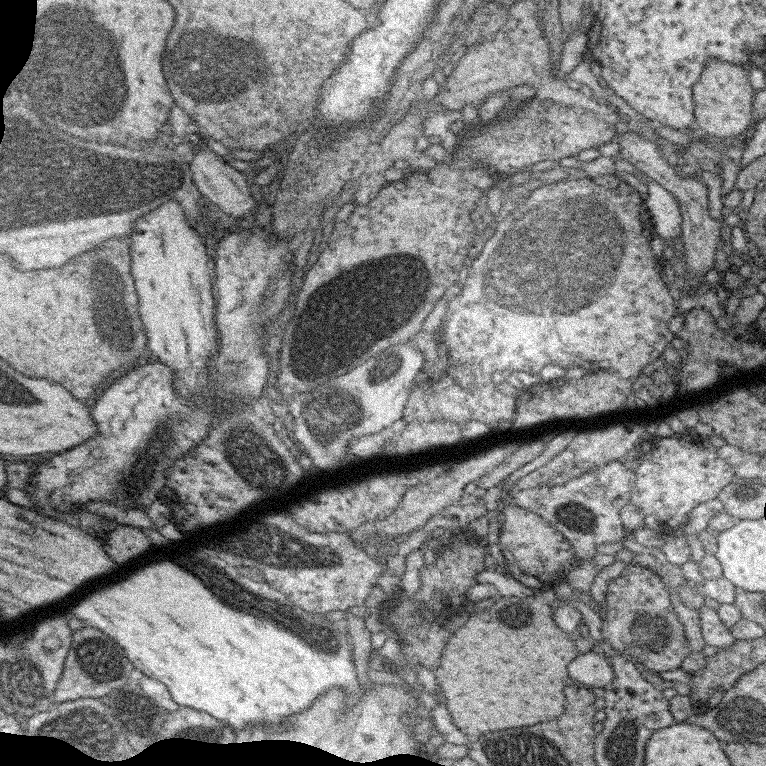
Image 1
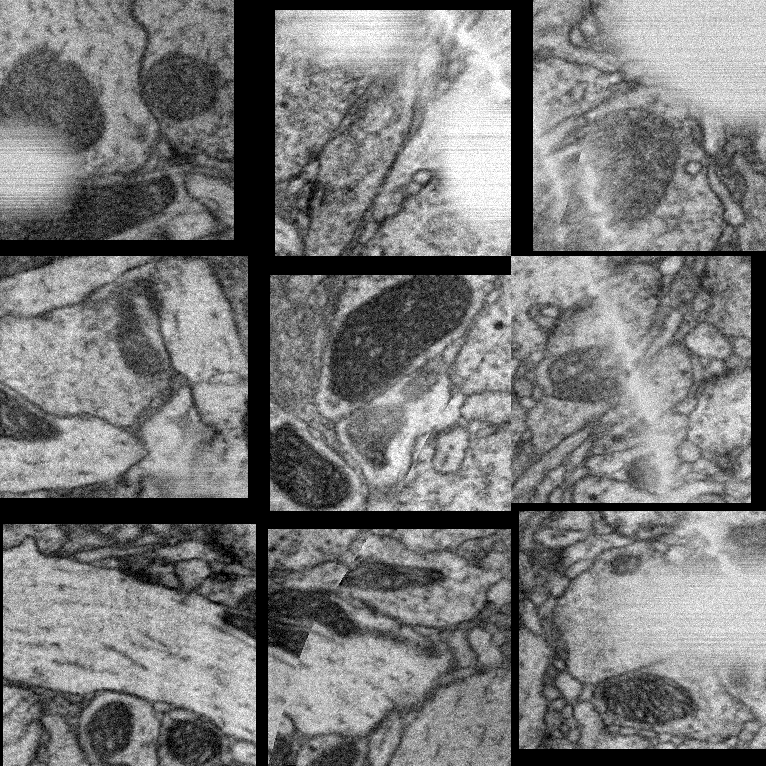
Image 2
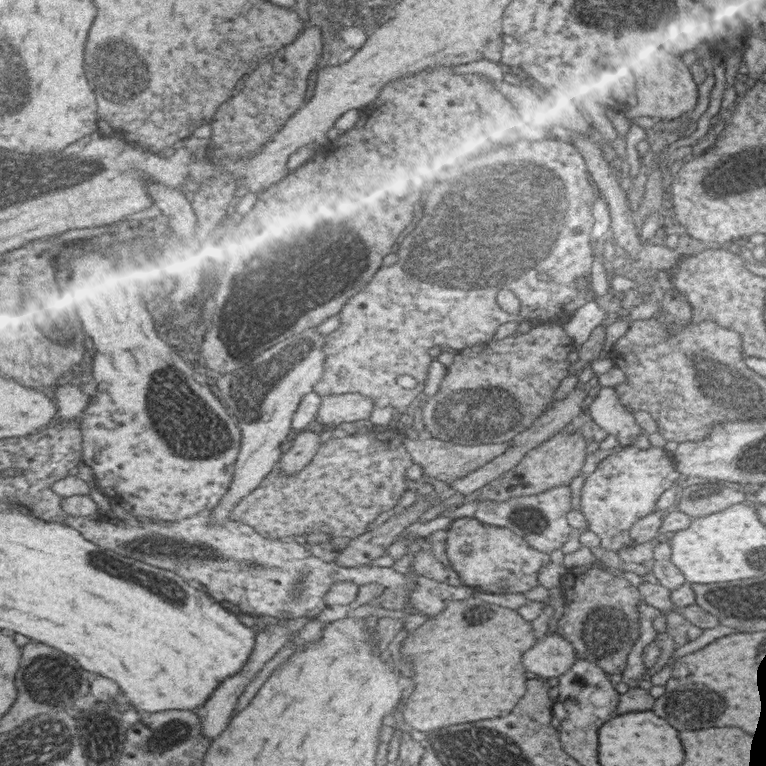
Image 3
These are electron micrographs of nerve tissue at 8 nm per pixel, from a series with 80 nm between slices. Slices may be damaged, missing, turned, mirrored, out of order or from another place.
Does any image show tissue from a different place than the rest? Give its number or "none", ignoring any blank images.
none

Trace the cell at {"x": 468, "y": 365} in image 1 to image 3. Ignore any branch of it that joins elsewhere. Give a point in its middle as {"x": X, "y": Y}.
{"x": 496, "y": 230}

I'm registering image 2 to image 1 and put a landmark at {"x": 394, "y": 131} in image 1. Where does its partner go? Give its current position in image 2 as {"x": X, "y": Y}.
{"x": 415, "y": 142}

